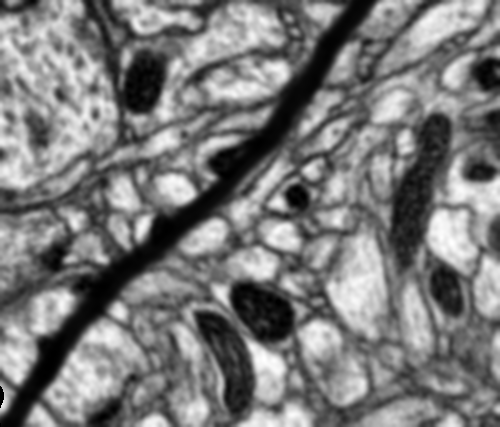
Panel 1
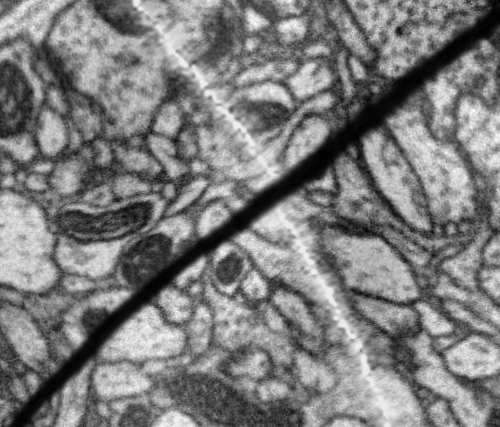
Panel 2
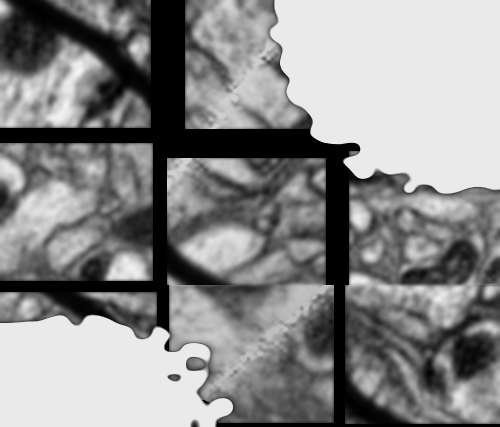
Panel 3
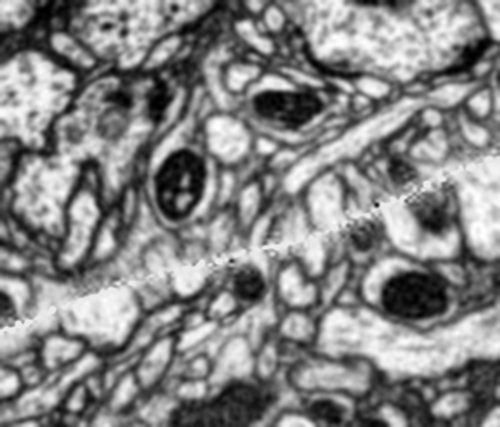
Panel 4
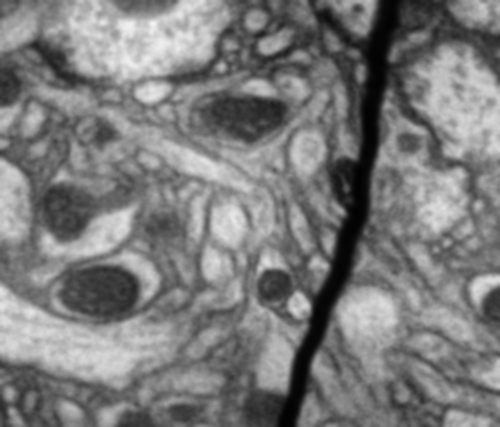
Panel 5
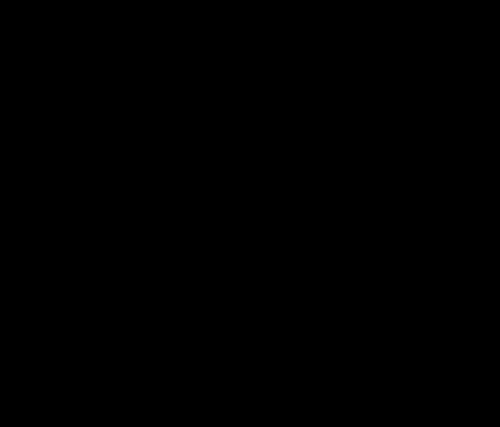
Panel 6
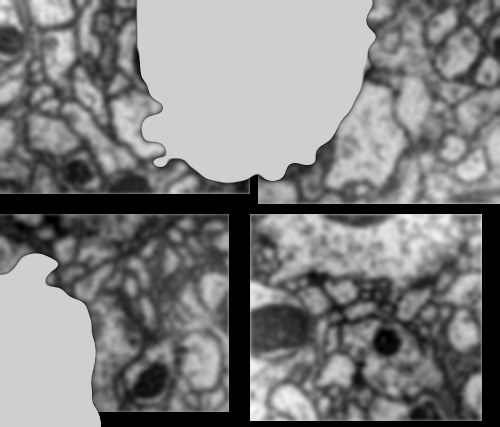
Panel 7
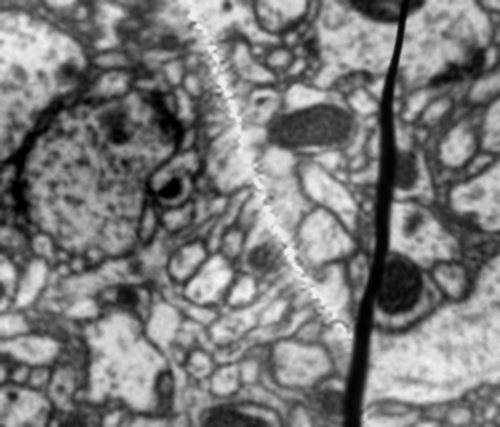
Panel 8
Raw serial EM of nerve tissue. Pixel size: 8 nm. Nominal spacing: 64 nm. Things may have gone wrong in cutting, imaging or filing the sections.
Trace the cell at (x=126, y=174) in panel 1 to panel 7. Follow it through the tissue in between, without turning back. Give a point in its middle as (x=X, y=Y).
(x=214, y=285)

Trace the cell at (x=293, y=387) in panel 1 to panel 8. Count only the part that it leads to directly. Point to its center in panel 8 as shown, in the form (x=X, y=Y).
(x=450, y=278)

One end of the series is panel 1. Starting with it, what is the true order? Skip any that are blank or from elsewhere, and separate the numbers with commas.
1, 2, 3, 4, 5, 7, 8

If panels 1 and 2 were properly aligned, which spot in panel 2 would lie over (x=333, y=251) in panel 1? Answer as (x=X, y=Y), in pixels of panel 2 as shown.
(x=173, y=306)

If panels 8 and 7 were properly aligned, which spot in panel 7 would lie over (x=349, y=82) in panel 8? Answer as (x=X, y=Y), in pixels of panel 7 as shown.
(x=309, y=281)

